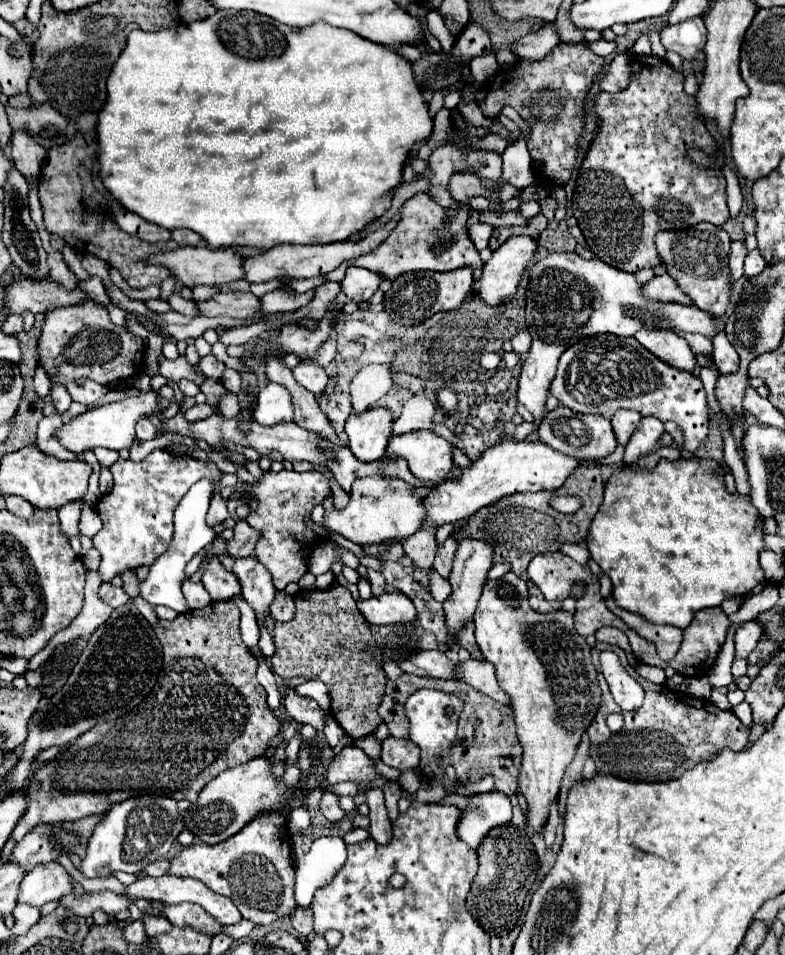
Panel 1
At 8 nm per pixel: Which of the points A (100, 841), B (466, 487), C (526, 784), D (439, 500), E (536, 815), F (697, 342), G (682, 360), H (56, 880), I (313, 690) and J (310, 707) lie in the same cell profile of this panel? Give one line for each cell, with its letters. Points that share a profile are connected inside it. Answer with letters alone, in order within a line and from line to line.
A
B D
C E
F
G
H
I
J

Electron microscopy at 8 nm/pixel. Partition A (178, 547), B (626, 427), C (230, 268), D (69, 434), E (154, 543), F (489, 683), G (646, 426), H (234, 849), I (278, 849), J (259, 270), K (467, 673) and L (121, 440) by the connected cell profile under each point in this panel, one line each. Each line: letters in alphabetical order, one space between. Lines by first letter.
A
B
C
D L
E
F K
G
H I
J

